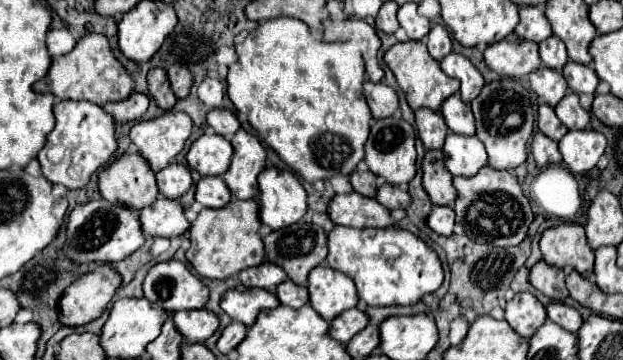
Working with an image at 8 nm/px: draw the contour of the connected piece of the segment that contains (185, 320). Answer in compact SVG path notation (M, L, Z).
M209 309L177 311L173 321L187 341L207 341L219 327L219 317Z

